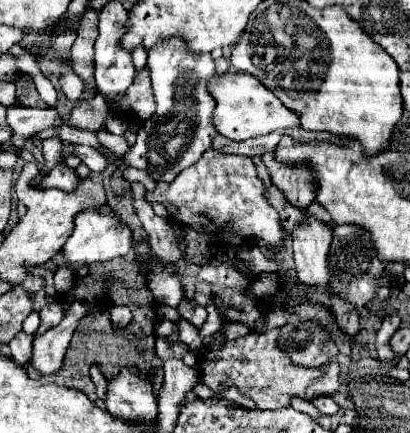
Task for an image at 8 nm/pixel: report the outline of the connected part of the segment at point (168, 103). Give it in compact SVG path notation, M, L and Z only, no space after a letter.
M171 36L151 46L147 62L151 68L157 112L141 126L139 138L127 154L117 158L105 148L103 154L109 156L113 164L119 164L121 160L123 164L131 164L135 168L143 168L143 164L169 164L171 178L189 164L195 164L195 160L199 160L199 156L209 148L213 136L217 134L211 128L213 100L207 92L207 80L215 76L215 66L211 54L193 54L179 36Z

